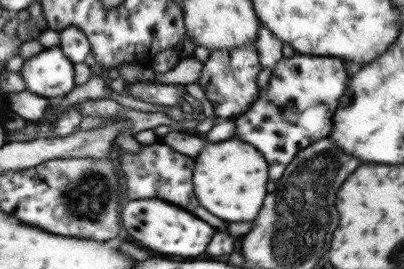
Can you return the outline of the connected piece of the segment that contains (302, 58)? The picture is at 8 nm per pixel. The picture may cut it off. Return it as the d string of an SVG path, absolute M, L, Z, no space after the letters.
M301 53L282 57L272 71L267 89L260 89L258 99L251 108L239 116L229 118L235 124L233 137L251 144L267 156L269 170L273 170L269 192L275 190L277 180L283 176L283 170L297 152L329 136L333 113L350 80L349 68L339 57Z

